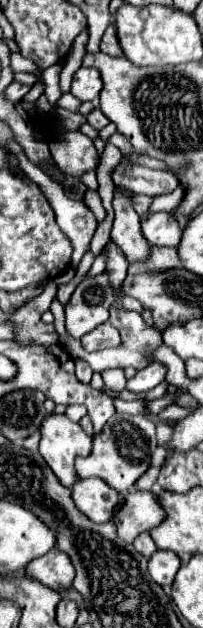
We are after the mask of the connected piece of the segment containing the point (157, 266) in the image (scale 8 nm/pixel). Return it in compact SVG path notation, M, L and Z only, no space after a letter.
M150 247L150 251L152 251L152 261L148 261L148 265L130 265L128 275L160 273L182 268L182 262L176 257L176 247Z

